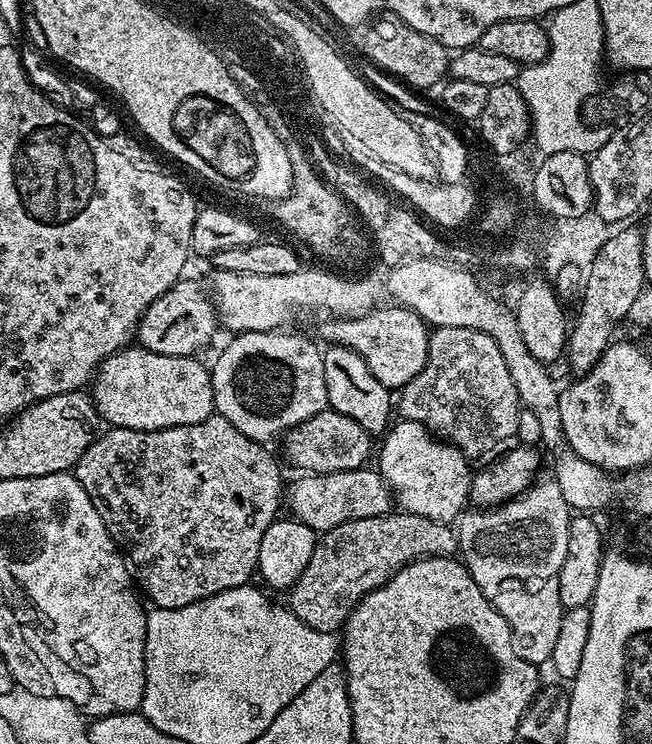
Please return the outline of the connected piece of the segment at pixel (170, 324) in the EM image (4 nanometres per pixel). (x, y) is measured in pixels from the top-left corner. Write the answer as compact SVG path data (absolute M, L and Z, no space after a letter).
M182 278L166 294L162 294L144 311L134 333L139 347L154 354L196 356L212 340L218 329L218 317L213 297L196 280Z

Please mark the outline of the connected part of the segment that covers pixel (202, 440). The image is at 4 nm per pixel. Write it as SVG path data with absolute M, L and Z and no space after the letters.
M213 414L202 422L194 422L186 426L170 426L153 432L138 428L114 427L109 427L107 431L97 435L96 440L86 450L86 454L82 454L82 458L75 466L74 475L82 486L82 490L90 494L90 502L94 502L94 510L102 514L102 522L106 530L112 535L112 541L120 549L124 561L128 563L128 571L132 573L135 587L145 597L148 595L153 600L151 603L157 608L181 608L190 606L190 602L198 602L202 598L218 594L222 590L230 590L234 586L249 583L258 572L256 563L258 550L262 546L262 534L266 534L273 520L277 519L279 512L276 511L282 508L280 468L276 465L275 458L264 449L267 447L261 441L251 440L249 436L242 434L238 426L234 426L219 414Z

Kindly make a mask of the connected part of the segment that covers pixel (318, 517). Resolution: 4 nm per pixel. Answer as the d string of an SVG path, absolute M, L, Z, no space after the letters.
M365 466L335 472L334 474L304 474L286 488L286 508L291 515L310 526L318 534L331 530L352 519L374 518L375 515L386 515L393 511L394 497L388 483L380 476L379 471Z

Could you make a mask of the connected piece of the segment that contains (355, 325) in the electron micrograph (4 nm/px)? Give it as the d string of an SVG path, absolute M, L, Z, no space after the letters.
M392 306L389 312L379 312L373 310L364 312L361 316L345 316L343 318L325 319L325 324L321 326L320 332L328 339L329 345L345 344L350 350L354 350L370 366L370 374L378 378L390 390L403 388L406 382L410 382L424 369L424 363L428 357L428 338L430 335L429 325L418 314L414 314L409 308Z

